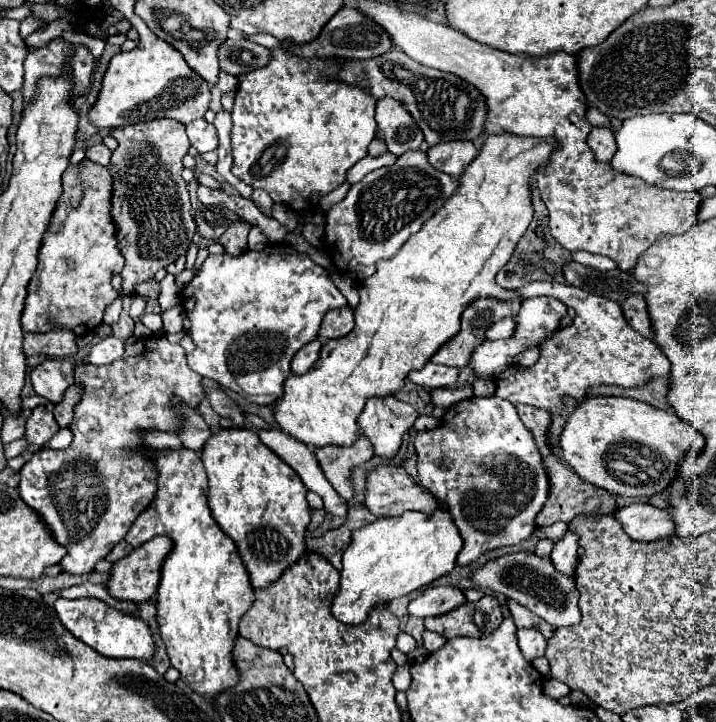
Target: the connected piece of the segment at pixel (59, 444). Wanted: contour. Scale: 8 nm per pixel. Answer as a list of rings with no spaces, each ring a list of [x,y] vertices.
[[[65,427],[65,429],[59,429],[49,441],[47,441],[47,447],[53,447],[53,449],[63,449],[63,447],[67,447],[69,443],[71,443],[71,439],[73,439],[73,433]]]

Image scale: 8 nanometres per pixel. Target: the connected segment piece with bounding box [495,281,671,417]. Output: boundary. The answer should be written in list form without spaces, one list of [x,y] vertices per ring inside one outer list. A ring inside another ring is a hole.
[[[551,281],[527,283],[519,289],[519,293],[525,299],[531,295],[555,297],[561,303],[573,307],[577,315],[569,327],[557,329],[553,337],[541,343],[539,359],[535,365],[511,365],[495,379],[497,395],[501,399],[509,399],[513,405],[523,403],[545,409],[553,417],[565,411],[563,397],[571,397],[581,403],[583,399],[587,399],[589,389],[595,385],[617,385],[633,389],[645,385],[653,377],[667,377],[671,373],[671,363],[667,357],[663,357],[659,345],[629,327],[619,303],[603,299],[599,295],[591,295],[565,283]]]

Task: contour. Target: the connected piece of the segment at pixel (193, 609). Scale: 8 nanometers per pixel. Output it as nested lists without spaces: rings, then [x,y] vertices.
[[[191,449],[181,451],[155,451],[157,457],[157,471],[159,471],[159,491],[155,499],[151,501],[149,509],[145,509],[137,521],[133,523],[133,529],[125,535],[125,541],[131,547],[139,547],[145,541],[167,535],[173,539],[173,551],[163,563],[161,569],[161,583],[157,591],[157,617],[161,625],[161,635],[167,645],[167,653],[171,659],[171,665],[181,673],[181,679],[201,697],[215,699],[223,691],[235,687],[239,683],[239,671],[233,663],[233,645],[237,639],[237,625],[243,617],[243,613],[253,605],[255,591],[249,581],[249,573],[239,557],[237,545],[233,539],[223,533],[223,529],[213,519],[209,505],[207,505],[207,473],[201,463],[201,457]]]

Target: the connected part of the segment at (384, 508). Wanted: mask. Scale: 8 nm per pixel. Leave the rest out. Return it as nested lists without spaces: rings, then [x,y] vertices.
[[[377,465],[371,473],[367,473],[365,505],[377,517],[397,517],[405,511],[431,513],[437,509],[439,503],[425,487],[421,487],[411,475],[407,475],[407,471],[401,465]]]

